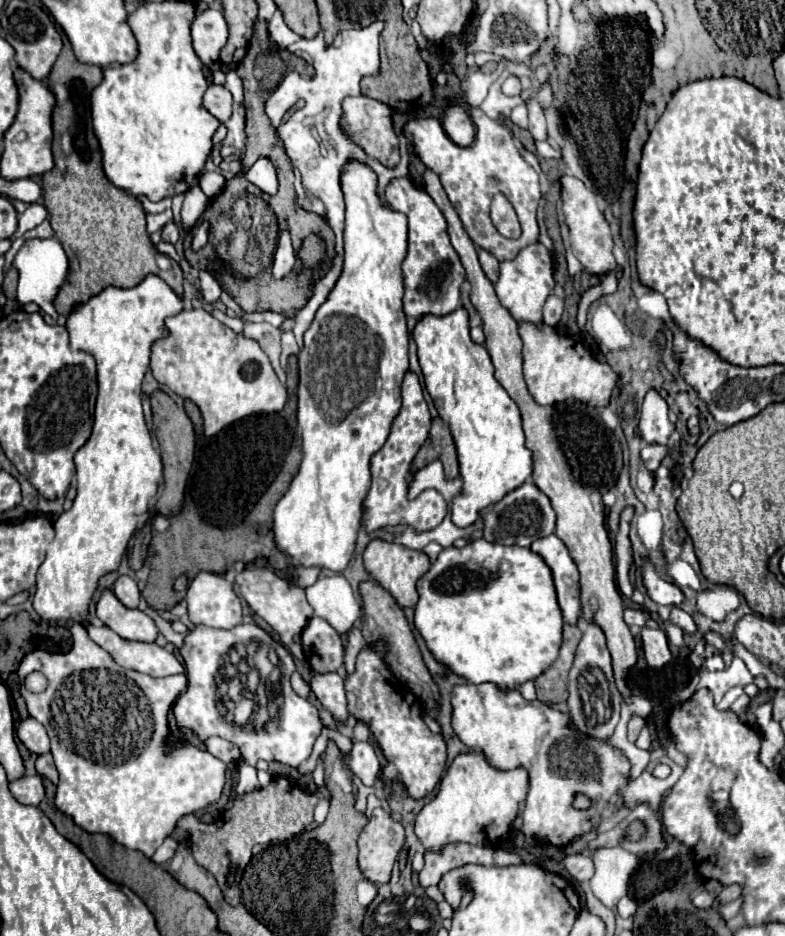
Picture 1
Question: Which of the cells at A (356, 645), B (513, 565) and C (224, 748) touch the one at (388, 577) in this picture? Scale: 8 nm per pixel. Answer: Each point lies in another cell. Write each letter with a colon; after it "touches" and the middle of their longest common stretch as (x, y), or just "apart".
A: apart
B: touches (416, 585)
C: apart

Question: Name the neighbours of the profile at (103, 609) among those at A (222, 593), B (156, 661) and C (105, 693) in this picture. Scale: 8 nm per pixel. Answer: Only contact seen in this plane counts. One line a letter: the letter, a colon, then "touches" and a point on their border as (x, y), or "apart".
A: apart
B: touches (125, 638)
C: apart

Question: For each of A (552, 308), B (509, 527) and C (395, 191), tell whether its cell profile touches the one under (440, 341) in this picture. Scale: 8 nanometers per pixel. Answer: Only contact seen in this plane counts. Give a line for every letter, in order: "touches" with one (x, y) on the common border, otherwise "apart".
A: apart
B: touches (503, 497)
C: touches (437, 315)

